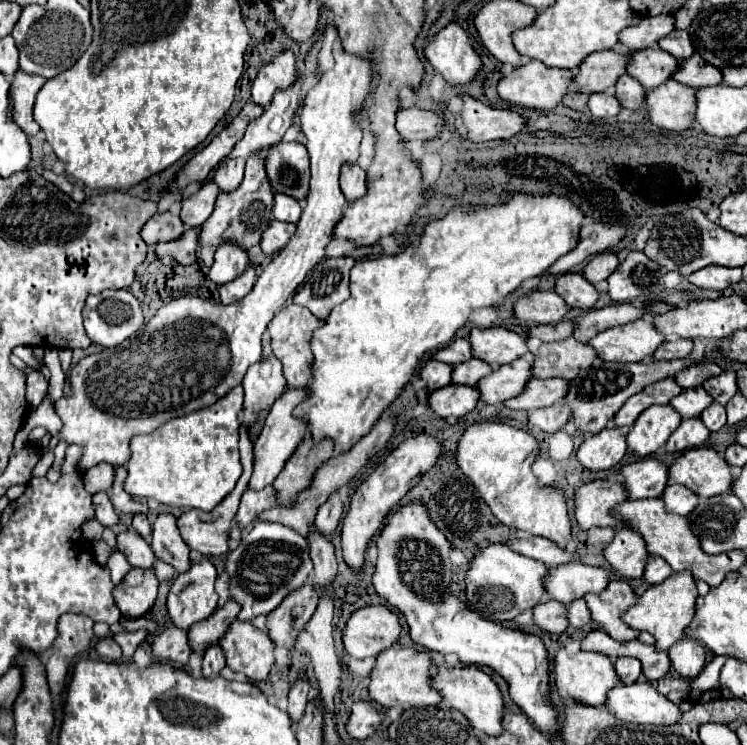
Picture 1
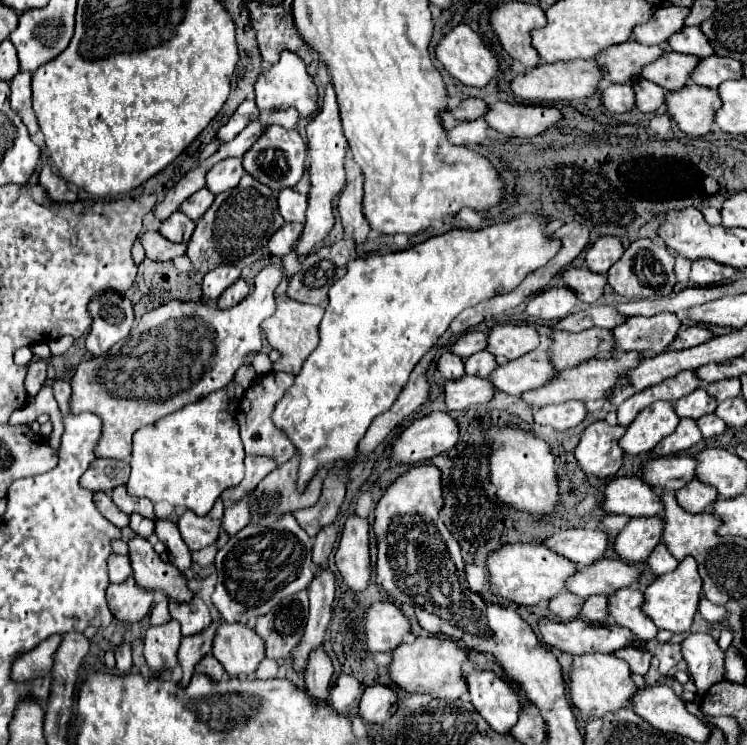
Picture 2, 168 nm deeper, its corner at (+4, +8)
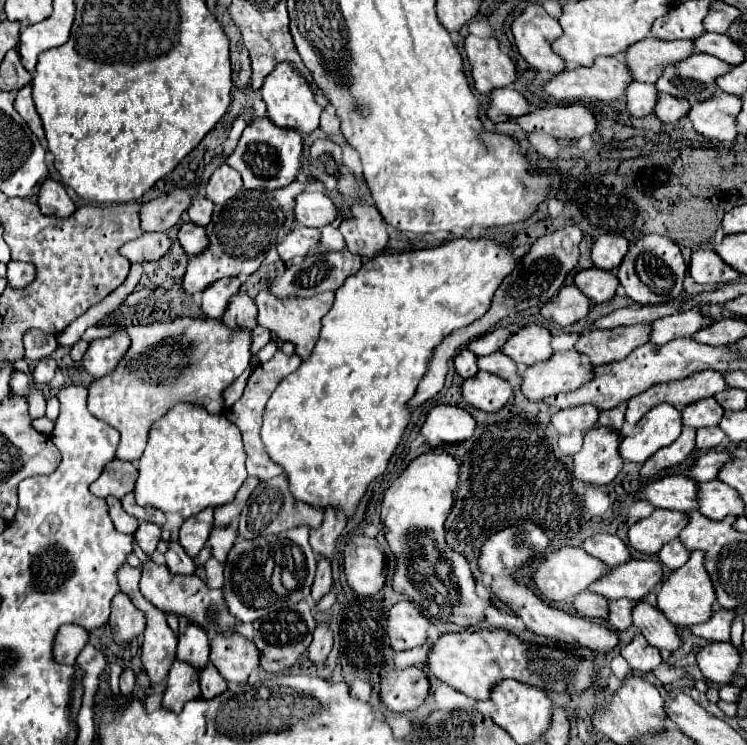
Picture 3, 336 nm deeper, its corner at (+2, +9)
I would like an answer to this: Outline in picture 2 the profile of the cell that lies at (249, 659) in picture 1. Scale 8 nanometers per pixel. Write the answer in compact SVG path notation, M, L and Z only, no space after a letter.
M222 623L214 637L212 655L222 663L228 677L252 675L266 657L266 647L248 625Z

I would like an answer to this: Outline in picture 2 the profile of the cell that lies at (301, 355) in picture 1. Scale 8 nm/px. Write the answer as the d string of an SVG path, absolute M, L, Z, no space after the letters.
M276 295L276 313L262 323L262 331L266 333L268 343L276 351L280 351L280 359L274 363L274 371L284 371L294 375L300 373L304 359L318 345L318 325L322 321L322 315L324 315L324 309L316 305L304 305L290 299L288 295Z

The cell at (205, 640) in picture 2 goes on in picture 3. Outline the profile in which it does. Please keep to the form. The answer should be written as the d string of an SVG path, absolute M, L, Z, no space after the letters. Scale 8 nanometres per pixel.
M176 660L172 664L170 674L168 674L166 692L162 698L162 708L180 714L184 704L190 700L196 700L196 698L200 698L200 686L198 686L196 670L188 664Z

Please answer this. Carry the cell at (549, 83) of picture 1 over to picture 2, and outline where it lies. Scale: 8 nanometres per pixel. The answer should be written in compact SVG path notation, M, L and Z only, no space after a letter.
M558 61L558 63L540 63L534 69L526 71L512 79L510 89L518 99L540 103L540 101L562 101L562 99L586 99L590 97L602 79L602 71L594 61Z

